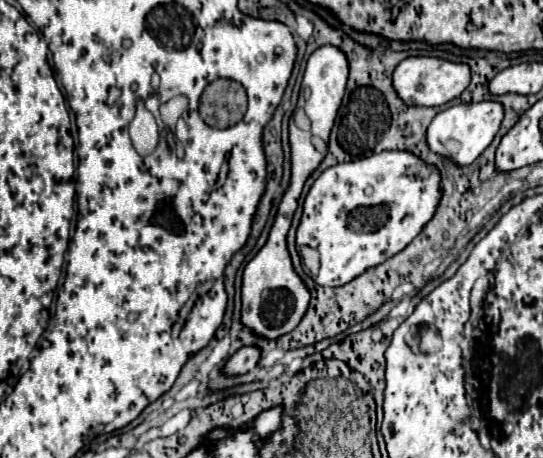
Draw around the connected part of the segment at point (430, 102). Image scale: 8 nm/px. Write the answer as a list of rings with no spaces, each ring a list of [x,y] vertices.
[[[410,56],[394,70],[394,88],[408,106],[442,106],[458,98],[470,84],[470,66],[436,56]]]

